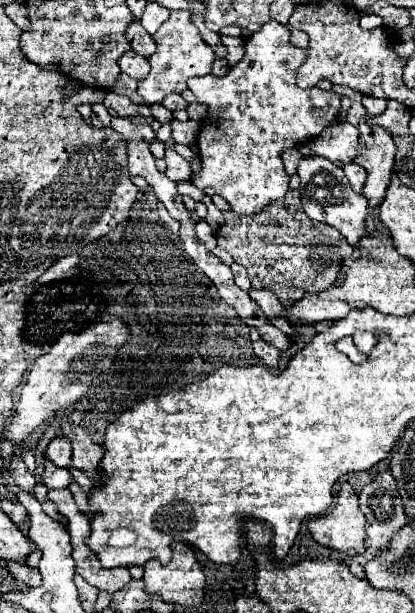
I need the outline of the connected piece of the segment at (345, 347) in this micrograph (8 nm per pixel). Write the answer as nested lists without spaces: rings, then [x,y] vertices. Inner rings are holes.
[[[346,336],[339,339],[335,346],[340,352],[346,354],[355,364],[361,364],[368,359],[366,354],[358,351],[353,342],[352,336]]]

